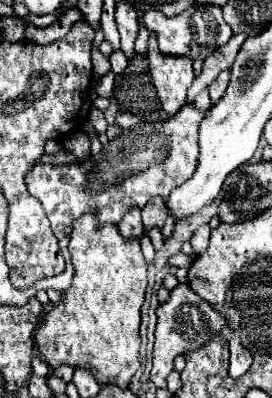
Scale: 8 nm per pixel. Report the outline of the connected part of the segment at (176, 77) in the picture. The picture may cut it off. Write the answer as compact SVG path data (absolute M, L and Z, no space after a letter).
M150 35L148 41L148 61L162 109L168 117L174 117L174 113L186 105L186 91L194 81L192 61L188 61L188 57L162 55L160 49L156 49L156 35Z

